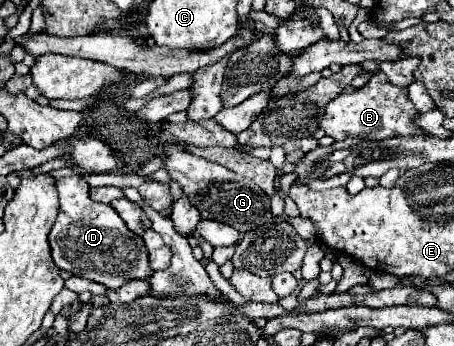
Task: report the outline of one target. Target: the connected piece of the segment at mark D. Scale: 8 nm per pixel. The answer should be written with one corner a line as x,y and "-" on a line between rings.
80,176
58,178
56,188
60,196
60,214
48,238
54,264
60,270
104,284
110,290
118,290
130,280
148,280
152,276
154,270
150,268
144,240
128,230
110,204
90,200
88,184

